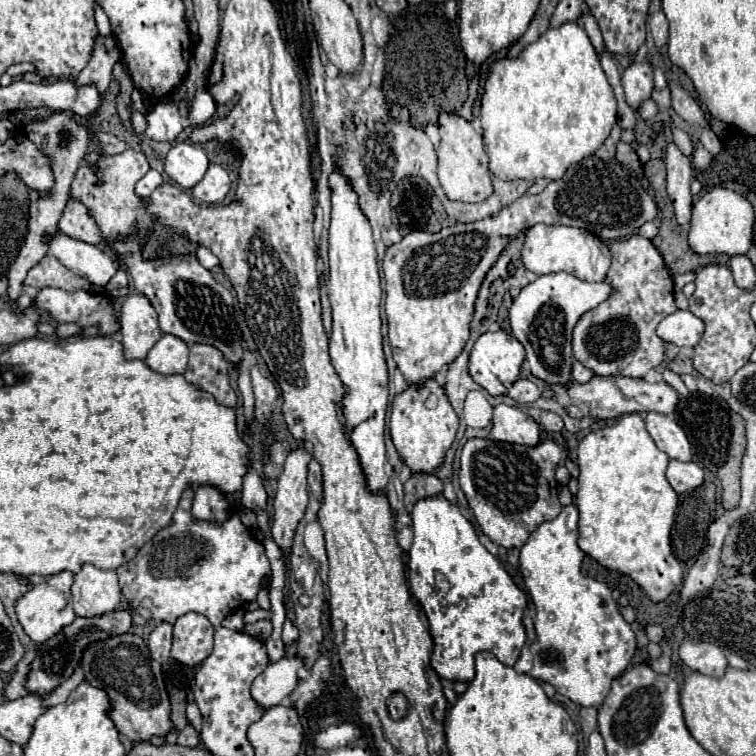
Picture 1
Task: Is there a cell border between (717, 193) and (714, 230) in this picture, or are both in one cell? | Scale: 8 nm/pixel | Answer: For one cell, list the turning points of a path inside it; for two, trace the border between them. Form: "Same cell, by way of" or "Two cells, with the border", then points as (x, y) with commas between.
Same cell, by way of (720, 213)

